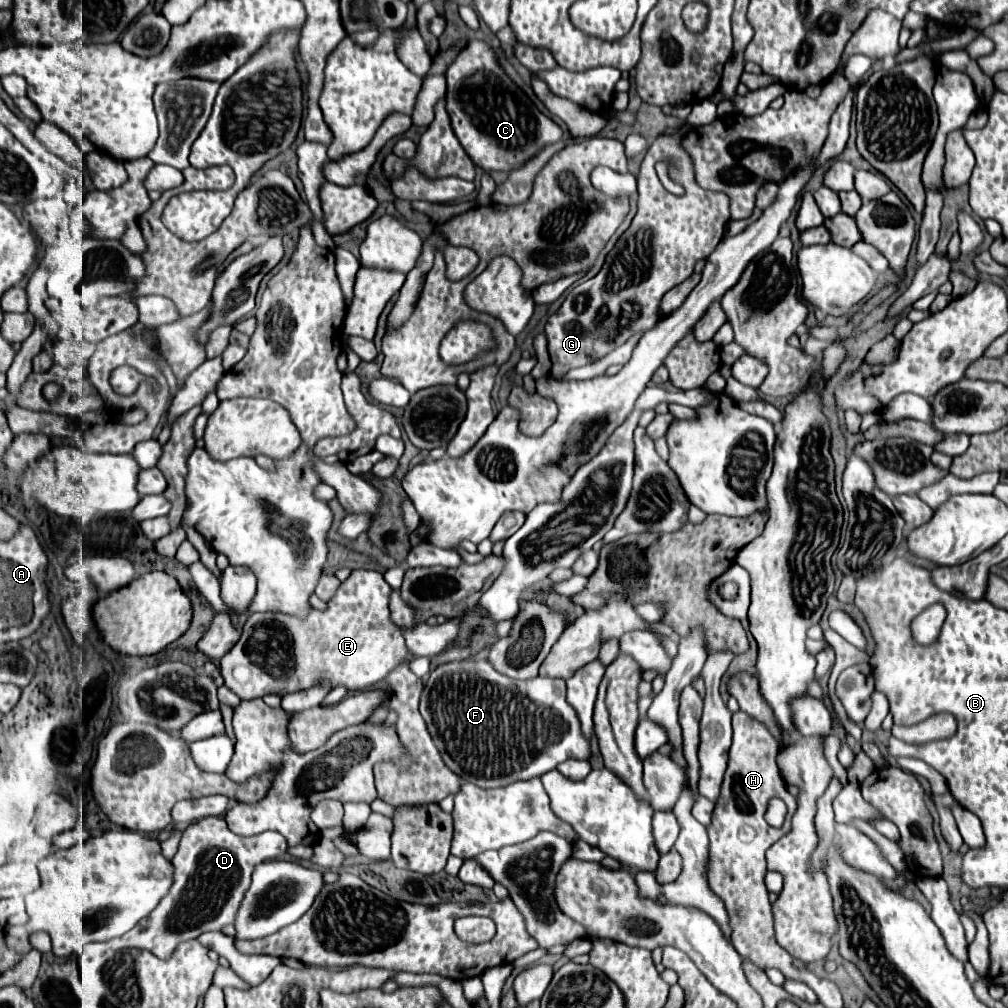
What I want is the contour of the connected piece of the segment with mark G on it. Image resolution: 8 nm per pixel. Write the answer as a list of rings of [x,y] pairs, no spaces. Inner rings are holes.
[[[685,130],[677,136],[659,136],[649,146],[637,178],[639,198],[631,226],[607,254],[599,274],[575,286],[561,308],[549,316],[545,334],[549,342],[547,350],[555,368],[553,378],[607,356],[633,334],[655,328],[661,320],[661,298],[673,286],[685,282],[693,274],[697,258],[707,258],[723,238],[725,224],[729,222],[729,198],[723,192],[703,192],[703,188],[697,188],[693,176],[687,176],[687,194],[673,196],[663,188],[655,174],[657,160],[665,160],[669,154],[683,154],[681,170],[693,170],[691,160],[681,146],[683,136]],[[629,278],[633,278],[633,282],[625,284]]]

